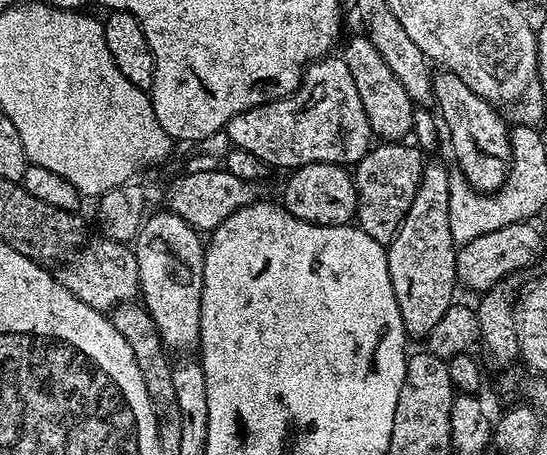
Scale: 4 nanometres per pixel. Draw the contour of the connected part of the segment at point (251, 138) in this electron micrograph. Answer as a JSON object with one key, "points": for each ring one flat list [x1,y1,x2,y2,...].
{"points":[[335,54,308,64,297,91,237,114,227,123,225,136,234,147,257,154,272,169,294,170,306,164,354,166,373,147,357,85,343,59]]}

